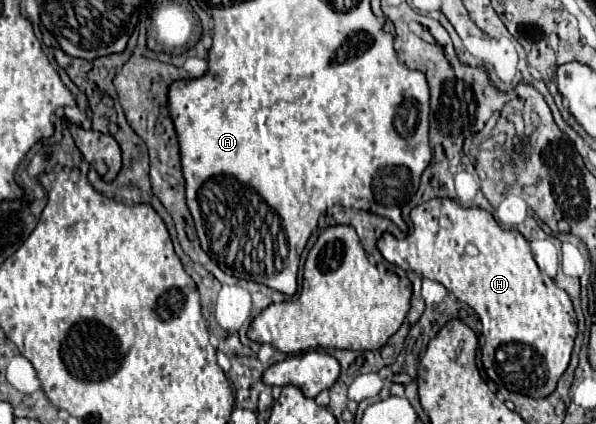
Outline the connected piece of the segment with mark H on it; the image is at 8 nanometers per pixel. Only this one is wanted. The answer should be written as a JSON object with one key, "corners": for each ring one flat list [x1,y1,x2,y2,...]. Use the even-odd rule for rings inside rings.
{"corners":[[434,197,414,207,410,211,410,219,414,223,414,231,406,239,400,241,392,233,384,233,378,239,378,249,384,255,384,259,406,271,414,271,420,277,442,283,462,303,470,305,476,311,482,324,482,365,486,375,496,385,502,385,512,393,528,395,534,399,548,397,556,389,558,379,570,363,570,353,574,347,578,327,570,297,552,278,538,269,530,251,530,243,518,231,502,229,488,211,464,209,448,197]]}

